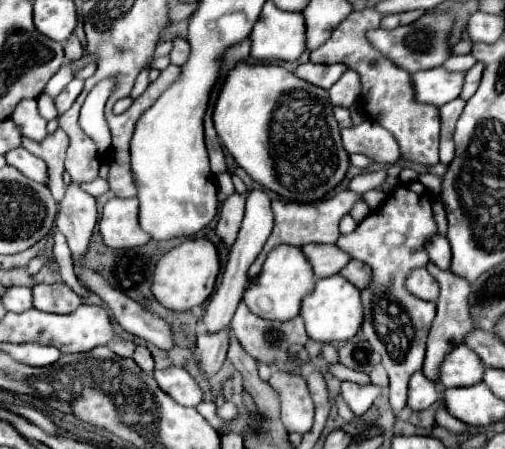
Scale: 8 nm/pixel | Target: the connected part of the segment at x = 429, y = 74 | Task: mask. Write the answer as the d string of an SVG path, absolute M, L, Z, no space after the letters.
M435 67L431 71L419 71L413 75L415 97L421 103L445 105L459 97L463 89L465 71L447 71L445 67Z

